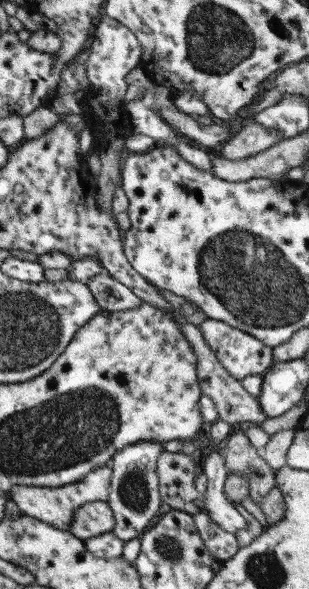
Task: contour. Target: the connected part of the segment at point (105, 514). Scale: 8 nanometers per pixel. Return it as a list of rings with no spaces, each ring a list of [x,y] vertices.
[[[104,501],[89,502],[73,512],[69,531],[72,536],[83,542],[110,531],[113,524],[112,510]]]

